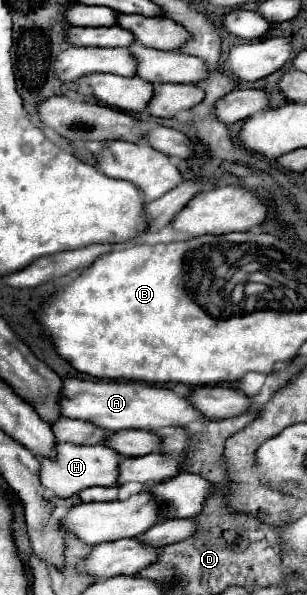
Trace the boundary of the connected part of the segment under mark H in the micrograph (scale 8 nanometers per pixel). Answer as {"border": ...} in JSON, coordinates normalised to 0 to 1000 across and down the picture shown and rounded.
{"border":[[[189,746],[182,773],[137,770],[137,817],[156,820],[169,830],[221,837],[235,830],[267,827],[293,817],[391,817],[384,813],[384,783],[397,766],[371,760],[371,753],[345,746],[313,750],[261,750],[261,746]]]}

